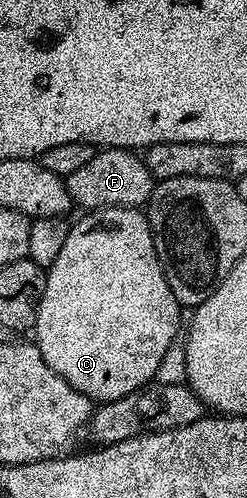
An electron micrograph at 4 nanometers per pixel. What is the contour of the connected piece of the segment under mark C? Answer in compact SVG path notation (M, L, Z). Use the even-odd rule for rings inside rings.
M106 207L100 211L87 211L84 216L84 219L74 220L71 223L69 238L65 241L60 255L57 256L57 261L53 261L53 265L46 268L47 280L37 313L37 321L33 328L33 342L38 347L41 357L45 357L45 365L49 365L49 369L53 369L57 377L69 381L69 385L73 385L77 393L85 393L85 397L102 405L117 401L137 389L146 387L155 379L157 365L161 365L161 357L165 357L165 353L169 353L169 345L173 345L180 338L179 311L181 312L181 305L177 297L173 297L173 289L169 289L169 281L165 281L165 273L161 269L161 261L153 245L151 226L142 210L134 207Z

